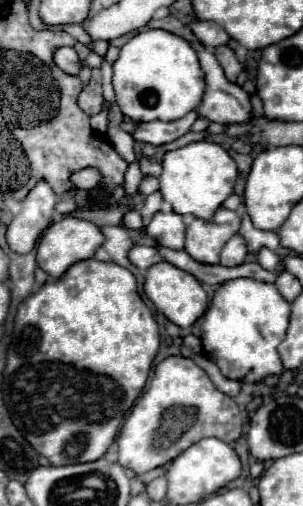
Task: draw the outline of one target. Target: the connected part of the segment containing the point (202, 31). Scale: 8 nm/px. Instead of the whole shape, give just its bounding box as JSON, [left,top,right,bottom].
[189,20,229,48]

